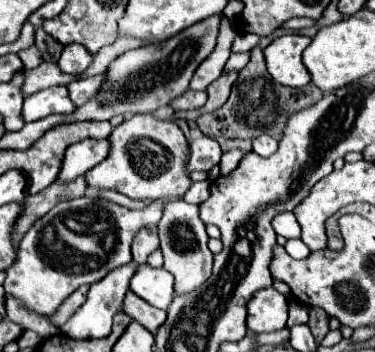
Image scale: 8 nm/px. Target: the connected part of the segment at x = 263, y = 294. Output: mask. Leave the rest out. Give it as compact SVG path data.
M275 287L257 291L247 303L247 327L253 333L271 333L287 327L287 297Z

